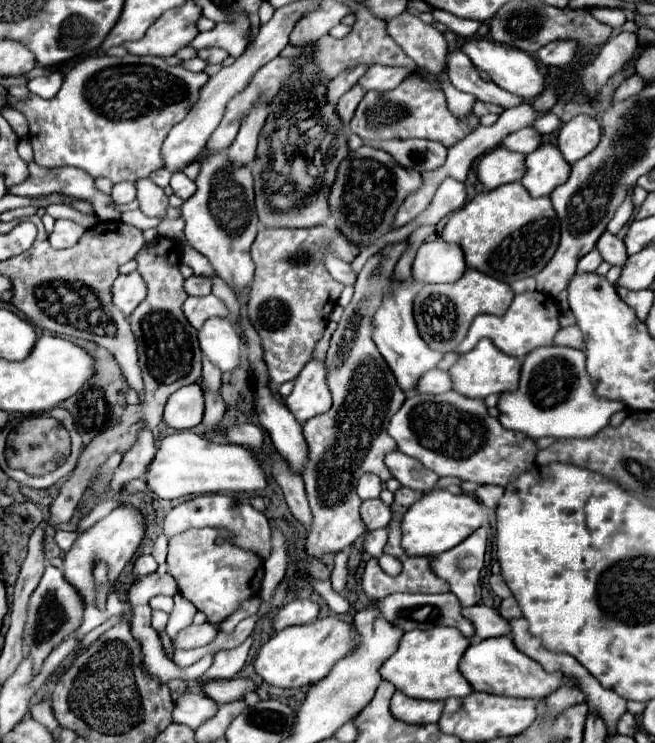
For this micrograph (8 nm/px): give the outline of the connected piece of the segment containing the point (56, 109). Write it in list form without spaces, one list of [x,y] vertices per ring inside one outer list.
[[[87,56],[71,66],[65,74],[61,90],[45,100],[37,94],[29,94],[19,100],[7,94],[7,104],[19,110],[29,122],[29,140],[35,152],[35,162],[43,168],[51,166],[77,166],[91,174],[93,178],[105,176],[109,180],[139,180],[147,178],[151,172],[163,166],[161,146],[167,132],[187,116],[195,100],[199,98],[201,86],[209,80],[205,72],[189,72],[183,66],[169,66],[157,56]]]

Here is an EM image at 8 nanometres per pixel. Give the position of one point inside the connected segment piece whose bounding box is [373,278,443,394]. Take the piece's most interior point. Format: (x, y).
(394, 332)

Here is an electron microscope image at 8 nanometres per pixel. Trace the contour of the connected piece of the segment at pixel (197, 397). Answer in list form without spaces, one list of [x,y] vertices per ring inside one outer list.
[[[187,384],[173,392],[165,404],[163,422],[175,430],[195,428],[203,418],[203,398],[199,384]]]

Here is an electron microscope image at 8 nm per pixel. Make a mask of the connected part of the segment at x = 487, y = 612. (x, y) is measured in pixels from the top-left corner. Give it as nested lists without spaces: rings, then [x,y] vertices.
[[[479,604],[479,606],[471,606],[471,608],[463,608],[463,616],[473,620],[475,636],[479,640],[511,634],[511,624],[497,610],[489,608],[489,606]]]

